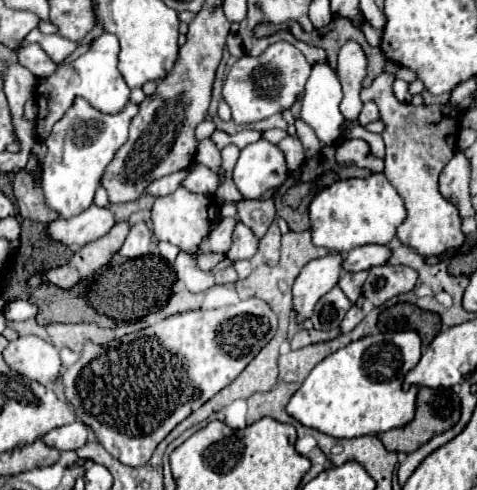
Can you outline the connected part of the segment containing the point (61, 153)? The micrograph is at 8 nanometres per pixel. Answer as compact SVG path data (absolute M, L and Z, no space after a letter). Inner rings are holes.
M75 99L67 113L53 125L49 139L45 139L49 151L43 165L43 191L45 201L61 217L73 217L85 211L93 203L95 189L99 187L101 175L115 151L129 137L129 123L137 115L139 105L127 103L117 115L107 115L91 107L85 99Z

